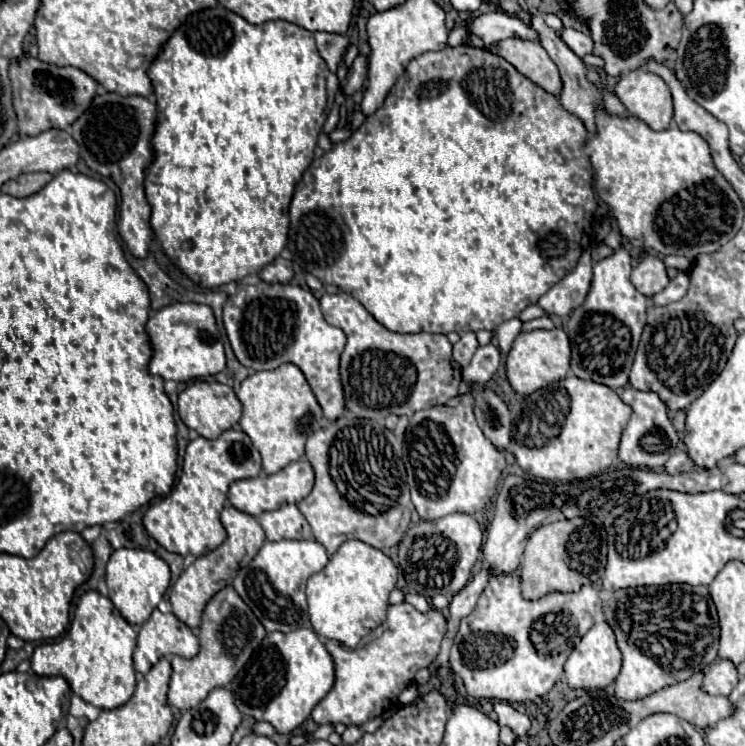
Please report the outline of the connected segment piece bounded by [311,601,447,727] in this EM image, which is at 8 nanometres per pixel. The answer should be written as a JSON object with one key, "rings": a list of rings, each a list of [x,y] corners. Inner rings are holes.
{"rings":[[[399,603],[399,605],[391,605],[389,611],[387,611],[387,619],[385,623],[381,623],[371,635],[373,637],[367,637],[359,647],[355,649],[349,649],[345,645],[341,645],[339,641],[327,641],[327,651],[331,653],[333,661],[335,661],[335,685],[333,689],[327,693],[325,699],[321,699],[311,717],[317,725],[335,725],[335,723],[343,723],[347,727],[351,725],[365,725],[367,721],[379,717],[383,711],[391,709],[397,705],[397,699],[401,695],[401,691],[413,683],[415,679],[415,673],[423,667],[429,667],[431,661],[437,657],[439,649],[441,649],[441,639],[447,631],[447,621],[443,617],[441,611],[437,609],[431,609],[427,613],[419,613],[413,605],[409,603]]]}

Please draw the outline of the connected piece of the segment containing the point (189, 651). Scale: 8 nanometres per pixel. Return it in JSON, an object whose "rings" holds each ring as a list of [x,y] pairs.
{"rings":[[[159,609],[141,625],[137,635],[137,647],[133,653],[135,671],[147,673],[157,659],[179,655],[191,659],[199,653],[197,635],[181,623],[173,613],[163,615]]]}

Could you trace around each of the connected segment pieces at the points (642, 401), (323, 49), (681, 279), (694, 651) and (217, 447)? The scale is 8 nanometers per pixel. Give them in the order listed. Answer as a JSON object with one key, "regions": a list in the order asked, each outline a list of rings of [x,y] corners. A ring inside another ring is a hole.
{"regions":[[[[631,387],[621,389],[619,397],[623,403],[627,403],[633,409],[633,415],[623,431],[623,437],[621,437],[619,459],[629,467],[639,467],[639,469],[645,467],[651,471],[661,469],[667,463],[667,459],[673,455],[673,451],[677,449],[677,443],[679,443],[677,431],[673,429],[673,425],[667,417],[665,403],[653,391],[643,393],[643,391],[637,391]]],[[[315,33],[319,55],[325,59],[329,71],[337,73],[339,65],[343,63],[343,55],[349,47],[349,39],[345,35],[331,35],[331,33]]],[[[679,271],[679,273],[671,279],[671,283],[669,283],[661,293],[657,293],[655,297],[651,297],[653,305],[667,305],[667,303],[679,301],[683,295],[687,295],[689,283],[691,283],[689,273],[687,273],[687,271]]],[[[663,585],[663,587],[635,587],[619,589],[607,603],[605,619],[615,631],[617,645],[623,653],[623,669],[615,679],[615,695],[623,701],[643,699],[655,691],[681,683],[695,673],[705,671],[717,659],[719,621],[707,587],[699,585]]],[[[229,429],[225,431],[221,437],[217,439],[205,439],[205,437],[197,437],[195,441],[191,441],[187,445],[185,451],[185,463],[183,463],[183,473],[179,483],[175,485],[175,489],[171,491],[171,495],[163,497],[163,501],[153,503],[145,517],[143,517],[143,525],[147,529],[147,533],[167,551],[177,553],[177,555],[187,555],[187,551],[195,557],[201,557],[209,551],[213,551],[215,547],[219,547],[225,539],[227,539],[227,531],[221,525],[221,509],[227,501],[227,491],[229,485],[237,479],[249,479],[249,477],[257,477],[261,473],[261,455],[259,451],[253,447],[251,439],[241,431],[241,429]]]]}

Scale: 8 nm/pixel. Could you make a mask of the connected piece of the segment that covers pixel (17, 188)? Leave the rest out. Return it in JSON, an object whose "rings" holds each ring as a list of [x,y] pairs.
{"rings":[[[23,173],[17,179],[7,181],[1,191],[13,197],[27,197],[41,191],[53,179],[51,173]]]}

